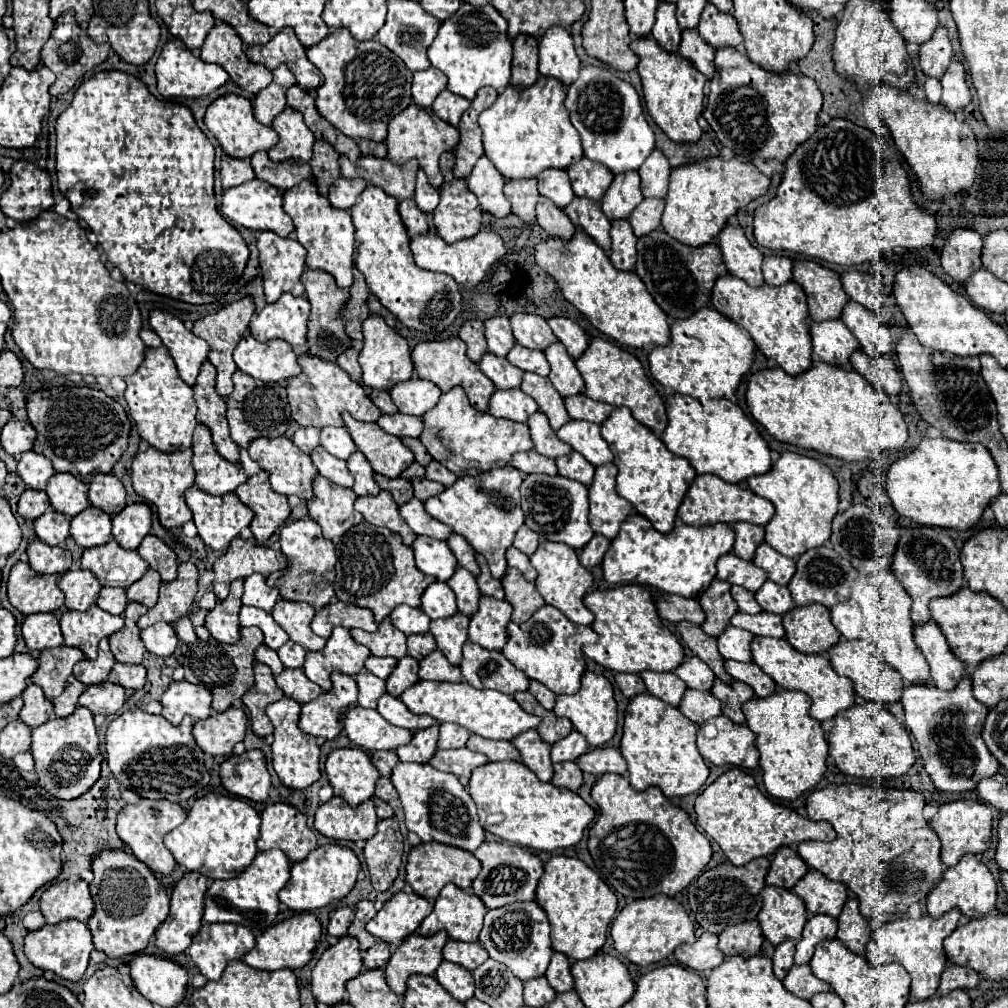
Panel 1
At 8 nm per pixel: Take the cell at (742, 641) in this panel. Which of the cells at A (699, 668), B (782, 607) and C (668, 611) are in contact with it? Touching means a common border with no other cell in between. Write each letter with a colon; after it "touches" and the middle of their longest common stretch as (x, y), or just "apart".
A: apart
B: apart
C: apart

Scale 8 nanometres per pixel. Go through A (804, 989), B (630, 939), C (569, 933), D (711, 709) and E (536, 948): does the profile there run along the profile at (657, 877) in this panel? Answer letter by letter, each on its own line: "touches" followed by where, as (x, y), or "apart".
A: apart
B: touches (652, 895)
C: touches (604, 881)
D: apart
E: apart

